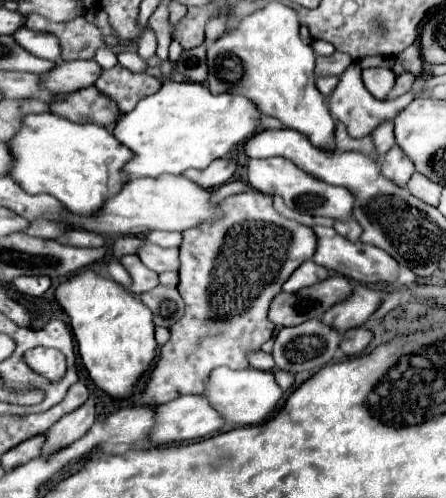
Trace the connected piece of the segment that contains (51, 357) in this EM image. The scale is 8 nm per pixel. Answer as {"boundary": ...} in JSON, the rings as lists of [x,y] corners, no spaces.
{"boundary":[[[36,347],[28,351],[28,367],[40,375],[44,375],[48,381],[56,383],[66,373],[66,359],[56,349]]]}

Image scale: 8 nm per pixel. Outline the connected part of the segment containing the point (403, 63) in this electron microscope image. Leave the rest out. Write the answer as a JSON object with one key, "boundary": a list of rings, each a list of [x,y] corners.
{"boundary":[[[413,43],[405,51],[394,58],[394,71],[396,71],[396,73],[408,71],[416,76],[421,73],[422,60],[418,43]]]}

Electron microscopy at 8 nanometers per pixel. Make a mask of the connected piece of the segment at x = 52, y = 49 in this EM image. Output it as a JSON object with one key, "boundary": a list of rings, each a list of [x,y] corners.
{"boundary":[[[18,29],[14,33],[14,39],[32,55],[56,61],[60,55],[60,43],[52,33],[42,33],[42,31],[32,31],[32,29]]]}

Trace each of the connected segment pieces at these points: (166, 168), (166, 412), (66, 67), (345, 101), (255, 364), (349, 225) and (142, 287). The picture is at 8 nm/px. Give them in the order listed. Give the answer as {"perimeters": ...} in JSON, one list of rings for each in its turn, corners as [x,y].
{"perimeters":[[[[166,81],[158,93],[138,101],[134,111],[120,115],[114,135],[134,151],[134,159],[124,167],[128,175],[182,175],[186,169],[206,169],[212,161],[228,155],[232,147],[248,141],[258,131],[260,117],[260,109],[242,95],[214,95],[202,83]]],[[[184,395],[178,397],[174,401],[162,403],[156,407],[158,415],[156,415],[156,425],[150,431],[150,441],[154,441],[156,445],[166,445],[166,443],[184,443],[184,441],[198,441],[204,439],[216,431],[220,431],[226,421],[222,419],[222,415],[210,405],[210,401],[206,401],[206,397],[202,395]]],[[[62,61],[42,77],[42,83],[52,93],[68,95],[92,87],[98,73],[102,73],[102,67],[96,61]]],[[[352,63],[342,75],[340,75],[340,83],[338,87],[334,89],[334,93],[330,95],[330,113],[334,119],[342,121],[348,129],[348,133],[356,139],[362,139],[362,137],[368,137],[380,123],[384,121],[394,121],[394,117],[414,99],[412,93],[404,93],[396,99],[388,99],[388,101],[380,101],[376,99],[374,95],[370,95],[370,91],[366,91],[364,83],[362,83],[362,77],[360,77],[362,69],[358,67],[358,63]]],[[[254,351],[254,353],[248,353],[248,363],[252,369],[260,369],[260,371],[272,371],[274,369],[274,359],[270,353],[264,353],[264,351]]],[[[350,217],[350,221],[334,221],[334,229],[340,235],[348,237],[350,241],[358,241],[360,239],[360,233],[362,233],[362,229],[360,229],[358,221],[354,221],[354,217]]],[[[124,255],[124,257],[120,257],[120,263],[126,267],[126,271],[134,279],[134,285],[132,285],[134,293],[144,293],[144,291],[150,291],[158,285],[158,275],[152,269],[148,269],[140,261],[138,255]]]]}

